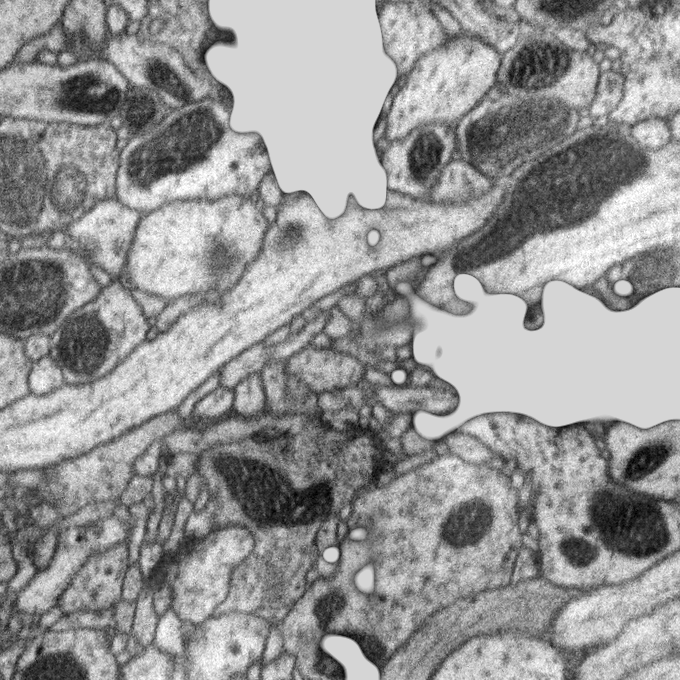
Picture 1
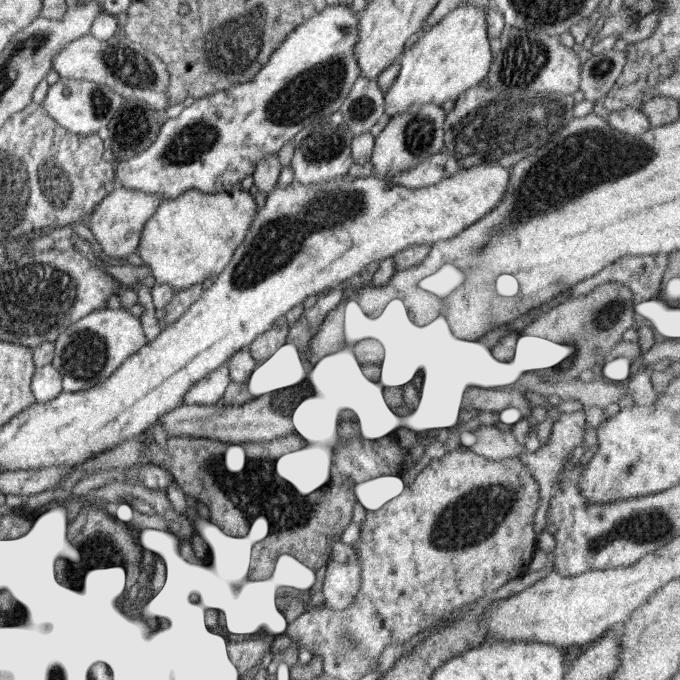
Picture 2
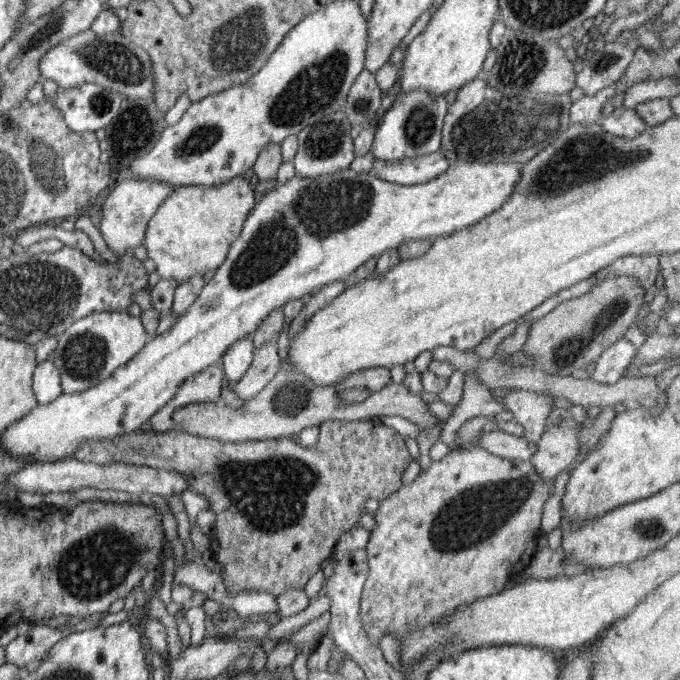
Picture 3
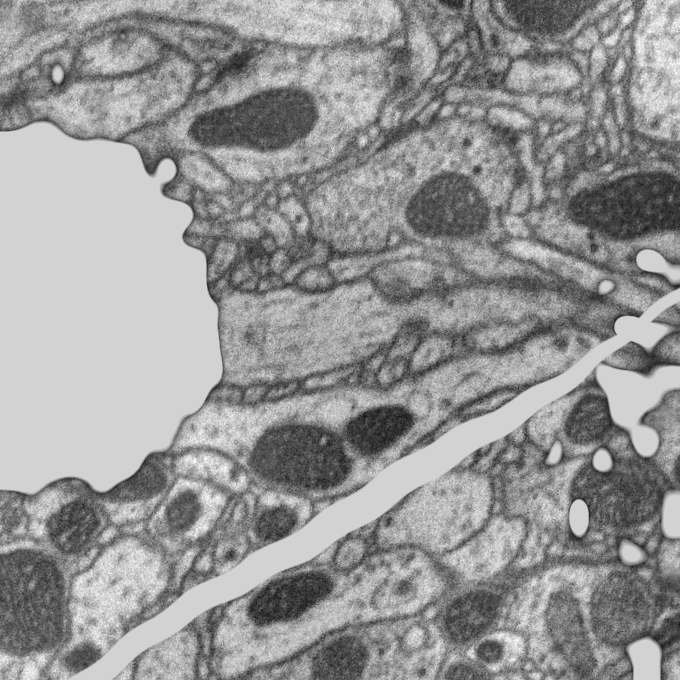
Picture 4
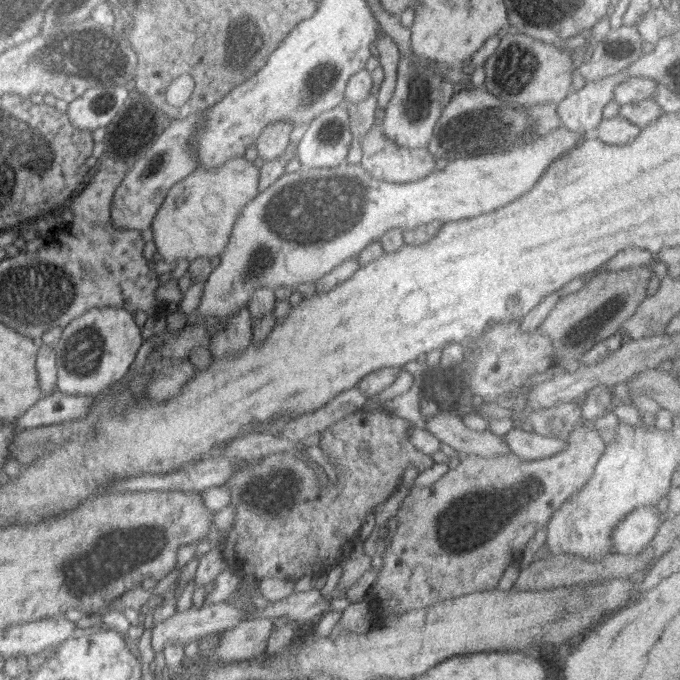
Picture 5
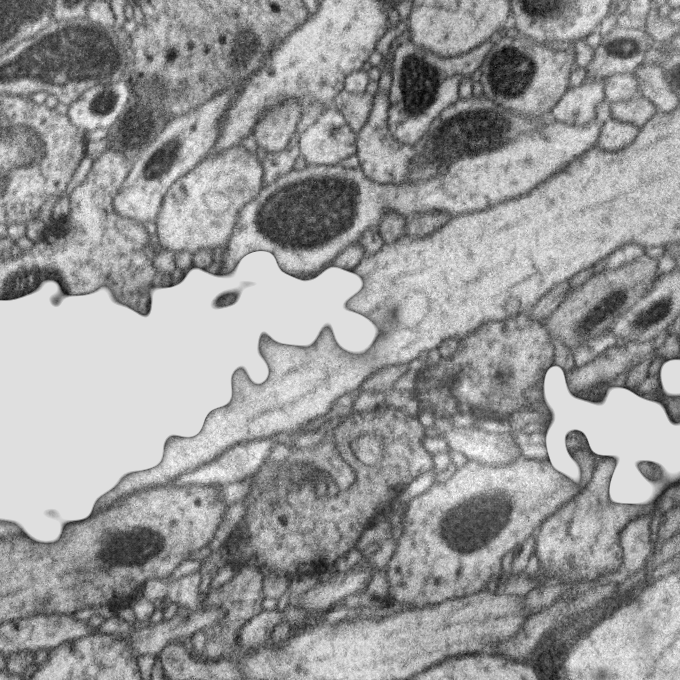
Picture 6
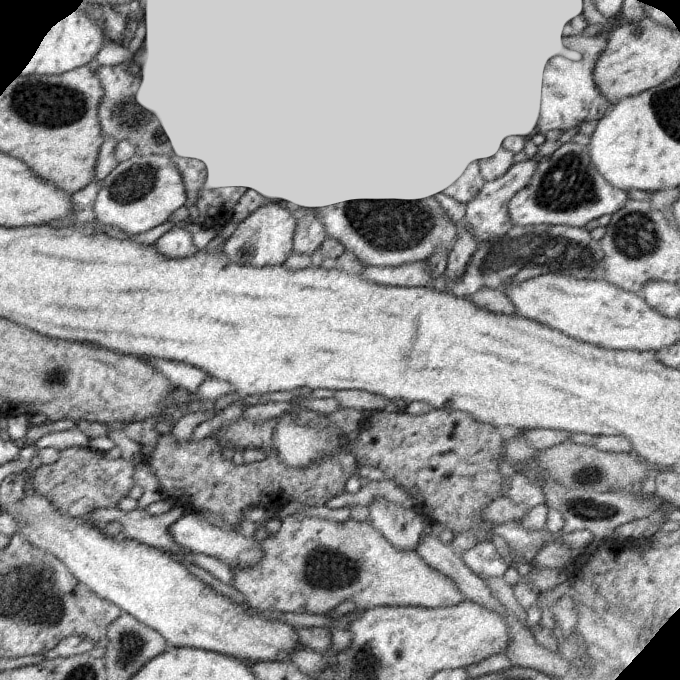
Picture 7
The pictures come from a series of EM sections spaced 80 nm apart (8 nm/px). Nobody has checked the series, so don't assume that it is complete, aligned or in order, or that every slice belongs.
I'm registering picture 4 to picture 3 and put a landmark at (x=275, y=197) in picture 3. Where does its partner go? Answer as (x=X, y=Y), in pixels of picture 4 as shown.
(x=344, y=483)

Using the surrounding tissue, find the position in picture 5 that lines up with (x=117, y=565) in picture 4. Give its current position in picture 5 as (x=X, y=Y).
(x=464, y=45)

